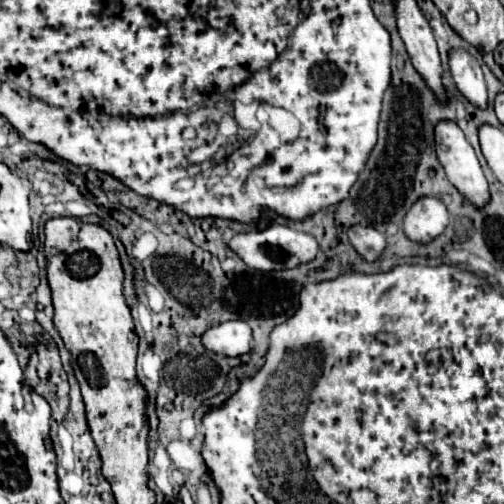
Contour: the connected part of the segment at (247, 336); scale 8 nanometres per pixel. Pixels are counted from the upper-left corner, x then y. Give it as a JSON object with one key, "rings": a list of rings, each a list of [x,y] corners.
{"rings":[[[229,320],[211,326],[201,342],[207,350],[223,356],[241,356],[251,350],[251,328],[243,320]]]}

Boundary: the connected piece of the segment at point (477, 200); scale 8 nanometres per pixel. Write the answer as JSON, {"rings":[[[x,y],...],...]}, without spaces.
{"rings":[[[439,120],[435,126],[435,146],[437,146],[437,158],[443,164],[447,178],[451,180],[453,186],[457,186],[459,192],[463,192],[475,206],[485,206],[489,202],[489,190],[487,190],[487,180],[483,176],[481,164],[475,156],[473,146],[467,142],[463,130],[453,122],[453,120]]]}

